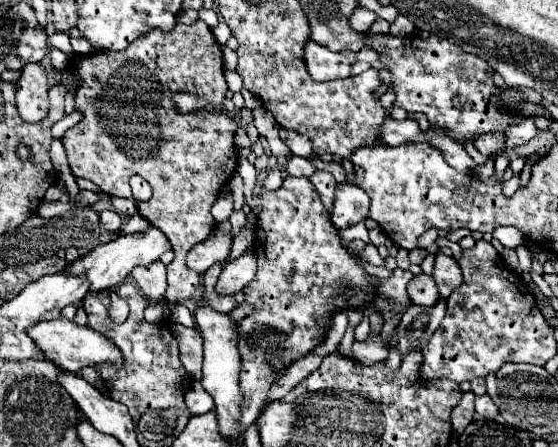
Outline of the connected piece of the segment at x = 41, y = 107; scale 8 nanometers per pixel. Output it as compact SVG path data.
M38 63L22 69L22 77L16 83L16 107L24 121L38 123L46 117L50 103L48 98L48 75Z

